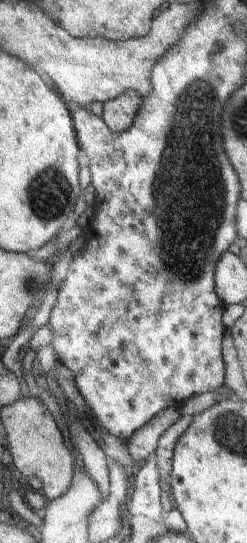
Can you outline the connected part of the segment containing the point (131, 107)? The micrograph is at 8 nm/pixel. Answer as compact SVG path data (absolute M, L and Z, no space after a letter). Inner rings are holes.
M131 90L116 99L107 101L103 109L103 127L116 133L128 131L135 124L142 104L142 95Z

